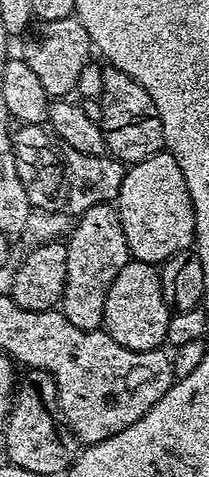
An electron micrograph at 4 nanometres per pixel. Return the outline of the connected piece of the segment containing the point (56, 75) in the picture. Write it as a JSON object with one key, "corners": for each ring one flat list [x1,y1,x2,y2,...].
{"corners":[[73,17,63,19,62,21,37,22,35,26,31,28,30,34,23,42,24,41,22,58,30,65,30,69,34,69,34,74,37,75,38,81,42,81,42,89,46,89,46,93,49,97,71,96,78,85,78,77,82,77,82,69,86,69,86,65,94,55,94,48,90,37,86,33,86,29,81,25,79,19]]}

